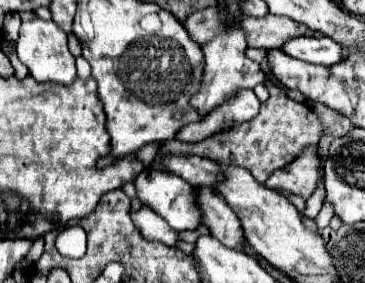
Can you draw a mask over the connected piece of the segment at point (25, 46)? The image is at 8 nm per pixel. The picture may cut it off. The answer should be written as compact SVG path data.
M30 20L22 22L20 38L16 42L16 54L22 64L28 66L30 76L38 82L56 82L56 84L72 84L76 80L76 64L74 56L68 50L68 36L54 20Z

